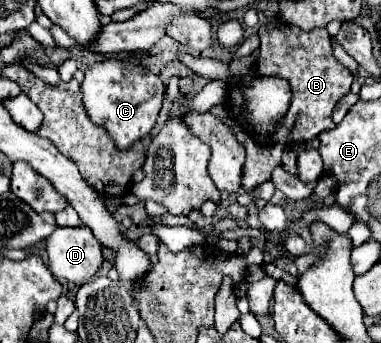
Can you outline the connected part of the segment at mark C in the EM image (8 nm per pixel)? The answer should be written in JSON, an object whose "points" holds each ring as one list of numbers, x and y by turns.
{"points":[[107,58,103,62,95,62,85,70,81,90,83,90,83,104,91,120,95,124,105,126,119,148,129,148,133,142,147,136,155,126,165,86,159,80,159,76,151,74,145,68,129,66,117,58]]}

